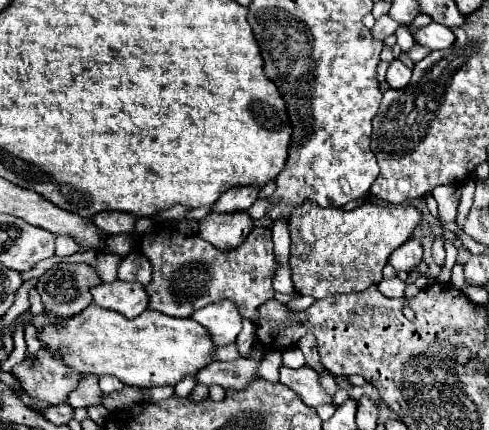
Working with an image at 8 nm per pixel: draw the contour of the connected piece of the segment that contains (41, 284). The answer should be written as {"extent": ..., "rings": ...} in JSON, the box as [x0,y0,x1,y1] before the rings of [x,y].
{"extent":[36,264,100,318],"rings":[[[58,264],[46,270],[36,284],[42,304],[48,312],[70,318],[80,314],[90,302],[90,288],[98,286],[100,278],[88,264]]]}

